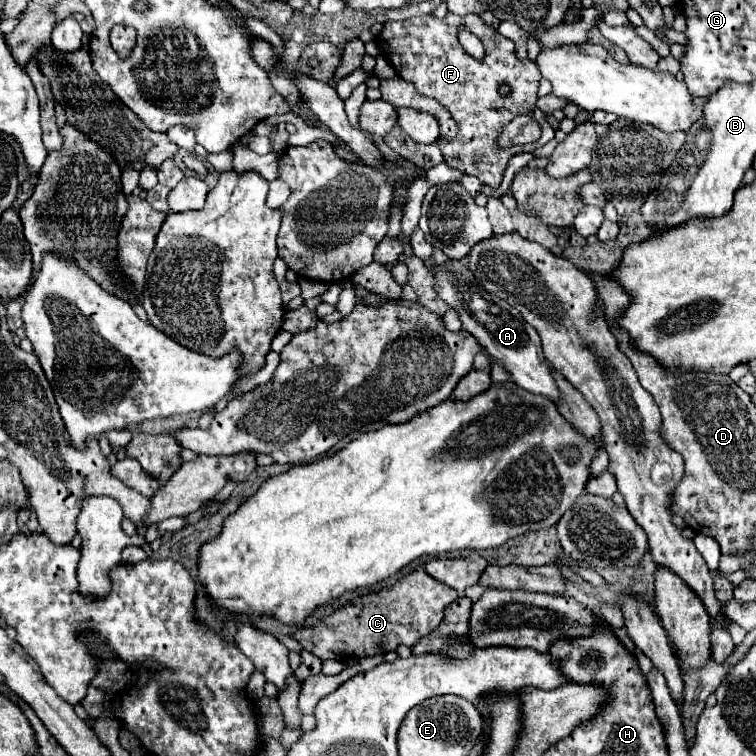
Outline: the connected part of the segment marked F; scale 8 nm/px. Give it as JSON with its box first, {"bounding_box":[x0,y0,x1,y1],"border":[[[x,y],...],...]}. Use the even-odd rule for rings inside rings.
{"bounding_box":[377,14,555,188],"border":[[[433,14],[415,16],[403,22],[387,22],[383,24],[383,32],[377,38],[385,58],[395,68],[397,76],[415,84],[419,94],[433,96],[441,102],[459,124],[459,136],[455,142],[441,142],[441,152],[445,162],[463,174],[477,176],[483,184],[491,188],[499,188],[503,180],[503,172],[517,152],[535,152],[549,140],[553,140],[555,132],[547,124],[543,112],[537,108],[537,86],[541,80],[541,72],[537,70],[535,62],[525,58],[519,60],[515,54],[515,46],[509,38],[503,38],[493,26],[485,24],[477,14],[457,16],[447,14],[443,20],[435,18]],[[465,26],[475,36],[481,38],[485,44],[485,60],[479,62],[471,58],[457,40],[457,28]],[[501,86],[507,86],[509,92],[503,94]],[[531,114],[535,122],[541,126],[541,138],[533,144],[525,146],[511,146],[499,148],[497,136],[515,116]]]}

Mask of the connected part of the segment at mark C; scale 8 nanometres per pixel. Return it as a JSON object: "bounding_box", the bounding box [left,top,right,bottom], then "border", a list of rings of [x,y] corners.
{"bounding_box":[293,566,459,660],"border":[[[417,566],[417,570],[399,578],[393,586],[383,588],[379,594],[365,594],[353,604],[335,610],[331,616],[327,616],[323,622],[317,622],[313,628],[303,628],[293,636],[305,650],[319,656],[321,660],[345,660],[347,656],[363,658],[385,654],[389,650],[395,650],[399,644],[411,648],[439,626],[439,622],[443,620],[445,606],[457,598],[459,594],[453,588],[443,582],[437,582],[425,572],[423,566]]]}

